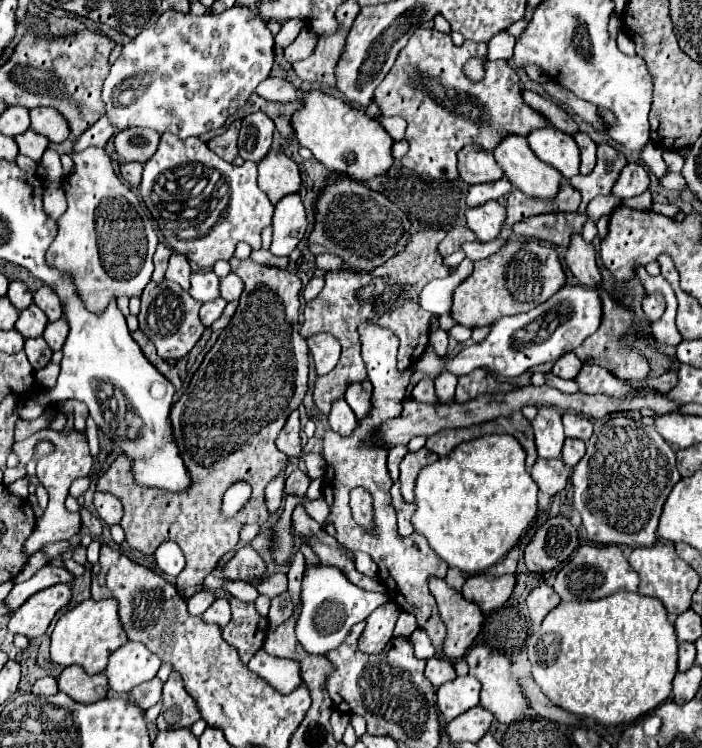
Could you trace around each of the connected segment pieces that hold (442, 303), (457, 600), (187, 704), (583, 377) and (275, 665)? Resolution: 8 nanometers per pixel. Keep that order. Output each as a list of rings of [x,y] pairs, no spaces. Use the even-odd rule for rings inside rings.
[[[464,258],[450,276],[428,282],[420,294],[420,306],[432,314],[440,316],[448,314],[452,306],[452,294],[470,276],[470,270],[472,270],[472,260]]]
[[[440,578],[430,580],[430,590],[446,624],[444,654],[450,658],[464,658],[480,632],[484,620],[482,610],[472,602],[466,602],[460,592],[448,588],[448,584]]]
[[[172,670],[162,690],[162,710],[156,720],[158,730],[190,728],[196,720],[200,720],[198,706],[194,706],[194,698],[186,692],[180,674]]]
[[[588,364],[582,366],[582,370],[580,370],[580,374],[574,382],[586,394],[606,394],[606,396],[612,396],[612,398],[626,398],[626,396],[638,398],[638,396],[656,394],[656,388],[632,386],[624,380],[614,378],[614,374],[610,374],[606,368],[588,366]]]
[[[258,650],[250,658],[248,668],[254,674],[258,674],[260,678],[264,678],[272,688],[276,688],[278,692],[284,692],[284,694],[294,692],[302,684],[300,666],[296,660],[270,656],[270,654],[266,654],[266,650]]]

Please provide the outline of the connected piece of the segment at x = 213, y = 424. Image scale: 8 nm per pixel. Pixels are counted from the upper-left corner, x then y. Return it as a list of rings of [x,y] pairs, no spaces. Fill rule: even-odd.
[[[232,258],[230,266],[232,272],[244,280],[240,306],[230,324],[220,332],[216,344],[204,356],[200,368],[194,372],[188,390],[180,396],[180,400],[172,406],[170,412],[174,436],[184,464],[194,480],[194,490],[190,488],[184,494],[170,494],[162,490],[136,486],[130,474],[130,460],[124,454],[120,454],[96,482],[96,490],[110,492],[122,502],[124,516],[120,520],[120,526],[124,528],[126,542],[130,544],[130,548],[138,548],[144,554],[152,554],[154,548],[164,540],[174,540],[182,548],[186,565],[176,580],[176,590],[178,594],[182,594],[182,598],[190,598],[202,590],[204,576],[212,572],[220,556],[236,548],[238,534],[244,524],[268,522],[270,514],[266,508],[264,490],[270,480],[274,480],[280,472],[286,470],[288,464],[288,456],[276,448],[276,438],[286,418],[292,410],[296,410],[302,404],[302,398],[308,390],[308,346],[306,340],[298,334],[300,278],[296,274],[290,274],[288,270],[256,264],[250,258]],[[236,480],[244,480],[252,486],[252,498],[238,516],[224,518],[220,516],[220,500],[224,490]]]

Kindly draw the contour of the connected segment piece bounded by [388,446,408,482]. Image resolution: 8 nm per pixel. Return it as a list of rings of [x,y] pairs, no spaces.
[[[394,446],[394,448],[390,448],[390,452],[388,452],[388,472],[390,472],[392,482],[398,480],[398,464],[400,464],[400,460],[406,454],[408,454],[406,446]]]

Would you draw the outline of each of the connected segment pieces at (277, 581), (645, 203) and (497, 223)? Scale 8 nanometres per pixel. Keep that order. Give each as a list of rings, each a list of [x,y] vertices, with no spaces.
[[[276,572],[268,578],[262,578],[262,582],[258,582],[258,592],[268,596],[270,599],[274,596],[280,596],[282,592],[286,592],[288,588],[288,580],[286,580],[286,574],[284,572]]]
[[[646,190],[639,196],[623,200],[622,204],[636,210],[650,210],[652,208],[651,192]]]
[[[486,202],[484,206],[466,210],[468,228],[480,242],[490,242],[500,234],[502,220],[506,220],[506,208],[500,202]]]

